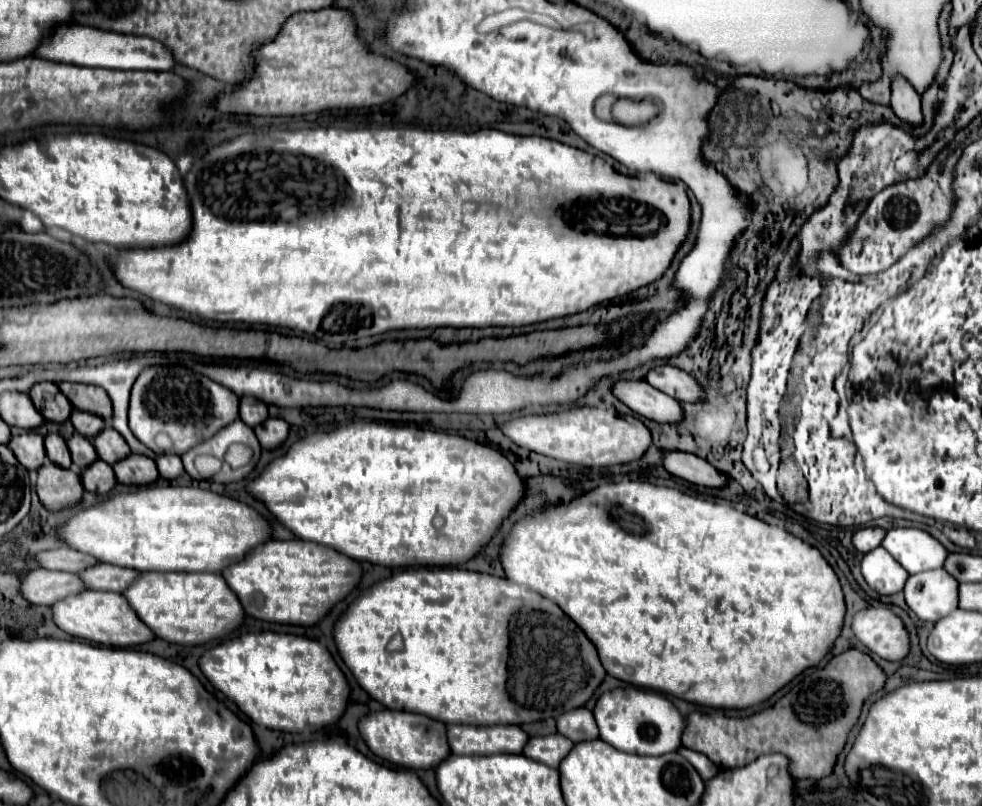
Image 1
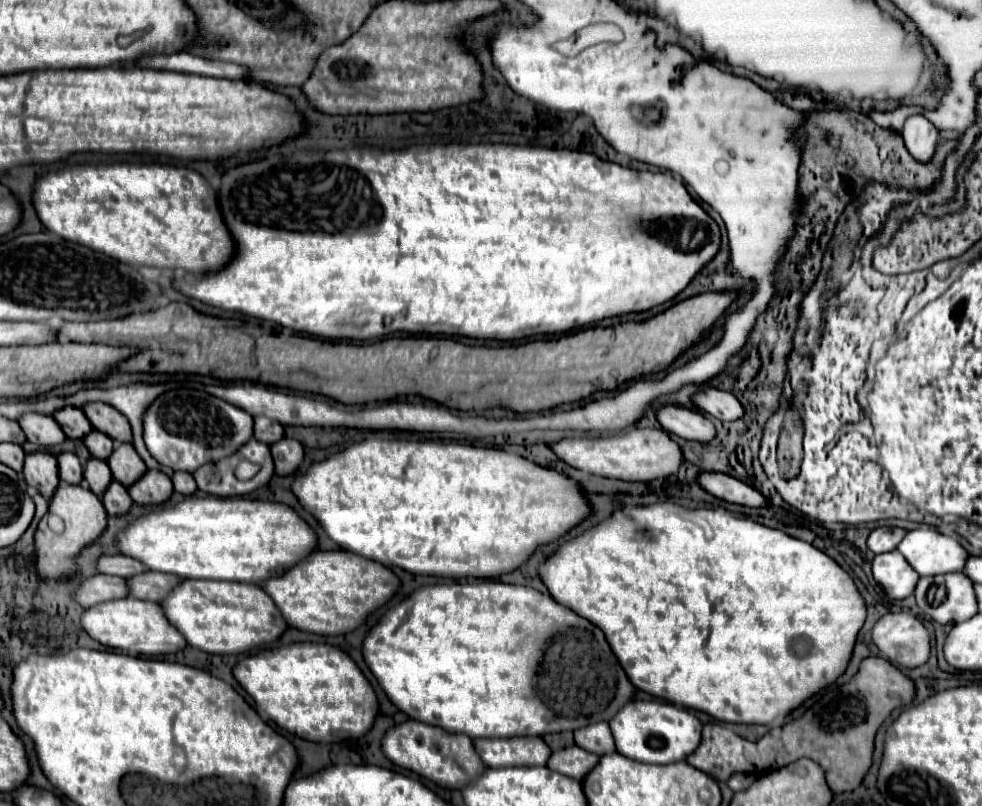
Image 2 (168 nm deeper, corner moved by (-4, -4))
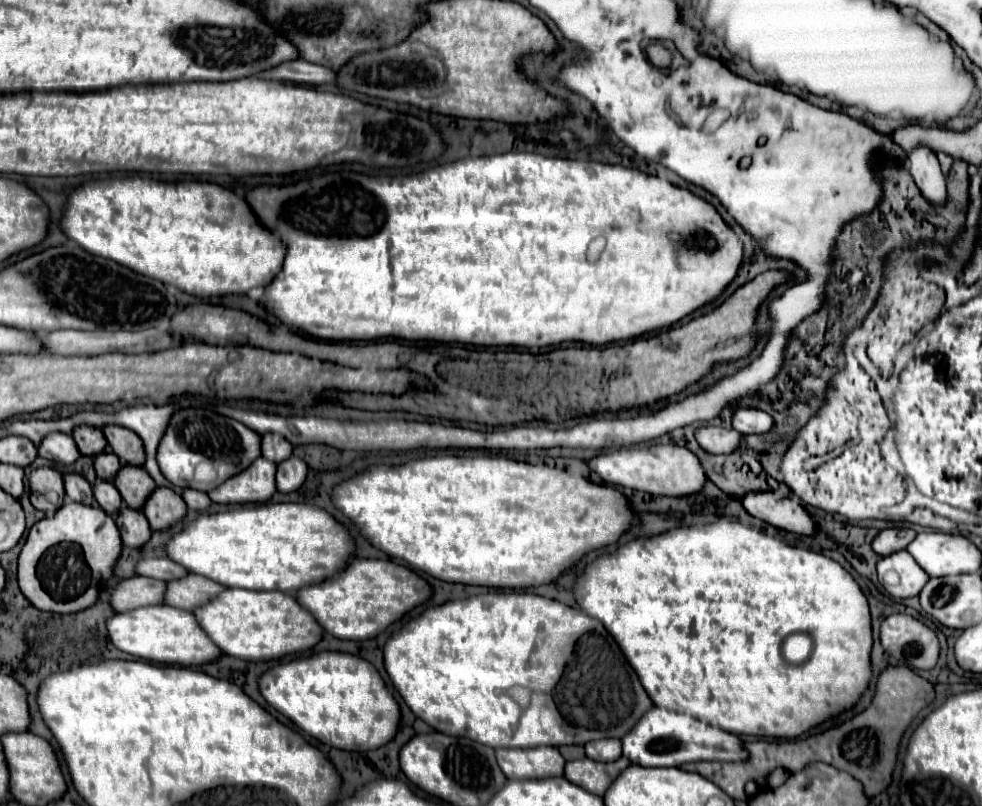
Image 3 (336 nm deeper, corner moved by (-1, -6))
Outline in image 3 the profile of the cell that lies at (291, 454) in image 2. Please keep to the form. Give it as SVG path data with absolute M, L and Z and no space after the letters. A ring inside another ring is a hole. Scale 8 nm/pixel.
M288 457L286 461L278 463L278 473L276 473L276 487L282 493L296 491L304 479L306 479L308 465L300 457Z

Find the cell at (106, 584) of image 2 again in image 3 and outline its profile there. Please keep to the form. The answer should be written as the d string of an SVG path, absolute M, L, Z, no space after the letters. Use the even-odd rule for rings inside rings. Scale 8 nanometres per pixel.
M144 577L122 579L110 593L110 607L114 611L130 611L142 605L158 605L160 591L164 591L164 581Z

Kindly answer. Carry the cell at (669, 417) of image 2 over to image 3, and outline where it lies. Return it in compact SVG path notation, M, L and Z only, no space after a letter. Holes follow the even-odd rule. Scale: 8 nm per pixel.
M700 427L696 429L694 437L698 445L708 453L728 453L736 449L736 443L740 443L738 431L722 429L722 427Z

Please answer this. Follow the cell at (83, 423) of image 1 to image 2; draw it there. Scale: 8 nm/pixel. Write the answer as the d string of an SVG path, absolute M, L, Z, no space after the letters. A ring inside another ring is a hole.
M91 431L83 441L95 459L107 461L107 457L111 457L111 453L113 453L113 441L99 431Z

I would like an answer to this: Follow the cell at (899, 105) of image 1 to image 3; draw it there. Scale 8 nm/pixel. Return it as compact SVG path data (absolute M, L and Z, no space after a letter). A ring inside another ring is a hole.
M916 145L908 153L906 161L908 161L908 171L914 177L922 195L932 199L932 203L944 203L946 183L936 153L926 145Z

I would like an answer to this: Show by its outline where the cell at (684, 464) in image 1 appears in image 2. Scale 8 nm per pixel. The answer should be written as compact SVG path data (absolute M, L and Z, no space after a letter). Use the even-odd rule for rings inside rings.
M701 473L699 475L699 485L709 491L711 495L727 501L727 503L737 503L745 507L769 507L769 501L763 493L753 489L751 485L723 475L723 473Z

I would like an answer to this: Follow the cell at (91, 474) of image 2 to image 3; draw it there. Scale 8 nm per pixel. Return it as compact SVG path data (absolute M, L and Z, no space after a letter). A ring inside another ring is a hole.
M98 479L94 485L92 485L92 491L94 491L94 499L96 503L108 513L114 517L116 509L122 507L122 497L118 493L118 489L114 487L112 481L104 481L104 479Z

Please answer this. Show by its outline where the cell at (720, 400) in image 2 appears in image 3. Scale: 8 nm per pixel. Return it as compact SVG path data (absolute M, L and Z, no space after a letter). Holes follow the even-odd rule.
M738 407L732 413L732 427L744 435L764 433L764 431L768 431L768 427L772 427L772 417L760 409Z

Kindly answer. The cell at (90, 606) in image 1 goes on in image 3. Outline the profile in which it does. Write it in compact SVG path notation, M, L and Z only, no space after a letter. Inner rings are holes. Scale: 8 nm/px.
M150 605L150 607L138 607L126 613L116 613L106 619L106 629L110 641L124 653L130 653L134 657L142 657L148 661L158 663L176 663L176 665L202 665L212 659L216 659L220 653L216 651L216 645L196 627L196 621L192 619L190 611L174 609L168 605Z

